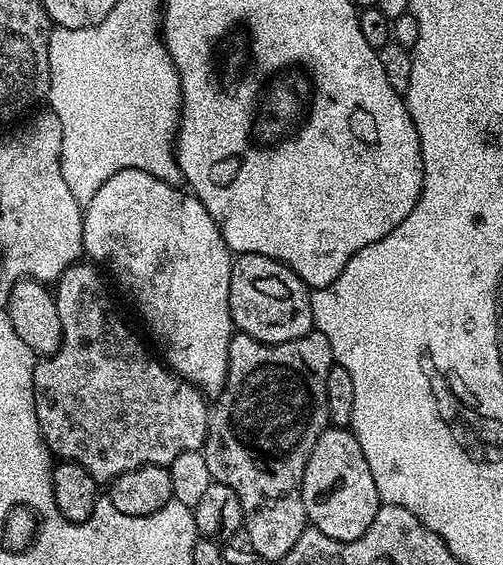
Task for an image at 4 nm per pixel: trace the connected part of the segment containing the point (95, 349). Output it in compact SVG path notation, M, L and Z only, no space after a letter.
M78 262L72 264L67 270L63 270L63 274L55 281L53 297L55 298L55 306L59 310L59 326L63 326L63 338L59 350L54 356L46 356L37 361L33 371L33 409L39 418L39 426L45 439L45 445L48 446L54 457L70 460L79 466L83 466L83 470L87 470L87 474L91 474L91 478L95 478L98 482L111 482L119 474L125 474L127 470L142 468L145 464L167 466L171 462L175 462L175 458L179 458L179 454L204 449L205 435L209 432L211 408L206 397L202 396L194 385L188 384L176 372L166 367L158 357L157 361L141 345L140 338L125 325L124 318L117 313L117 308L113 305L113 300L109 297L109 292L105 289L100 274L102 275L92 263Z

